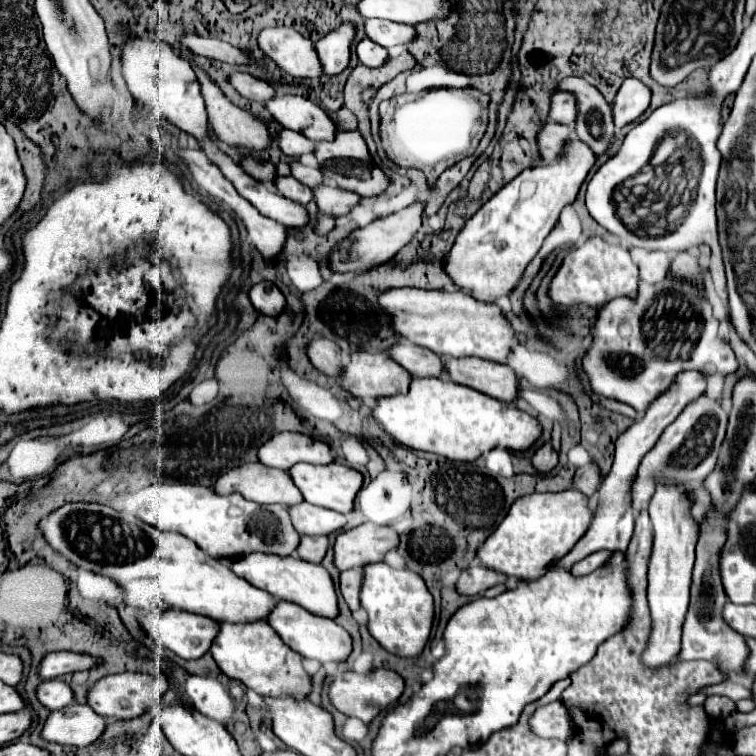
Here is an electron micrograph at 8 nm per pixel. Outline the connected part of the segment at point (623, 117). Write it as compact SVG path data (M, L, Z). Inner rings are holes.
M636 78L624 80L612 106L614 126L622 128L634 122L648 108L648 104L650 104L650 90Z

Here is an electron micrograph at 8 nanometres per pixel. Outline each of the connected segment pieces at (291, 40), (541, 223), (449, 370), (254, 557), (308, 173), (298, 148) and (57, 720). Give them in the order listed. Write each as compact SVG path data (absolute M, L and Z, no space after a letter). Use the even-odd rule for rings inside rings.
M264 28L258 34L258 48L264 52L264 56L268 56L270 60L276 62L276 66L290 76L296 78L318 78L320 76L320 60L316 56L316 48L314 44L304 38L302 34L298 34L292 28Z
M574 138L568 142L568 146L562 148L558 162L534 168L534 172L524 170L510 184L500 188L470 220L466 220L464 228L458 232L452 244L452 250L444 258L444 272L450 276L454 286L458 290L468 290L480 302L494 302L496 298L510 294L514 286L518 284L524 268L536 256L544 238L550 234L550 230L558 222L562 208L576 200L576 194L584 178L588 176L590 168L594 166L594 162L596 162L596 154L582 140Z
M442 356L442 362L444 372L456 384L470 386L482 394L488 394L504 402L512 402L518 396L516 374L506 364L474 356L462 356L462 358Z
M252 552L246 556L240 556L236 560L228 562L230 570L248 580L252 586L266 590L278 600L288 600L294 604L300 604L308 612L316 616L326 616L326 618L336 618L338 614L338 602L336 602L336 590L330 574L326 568L320 564L304 562L296 556L276 556L276 554L262 554L262 552Z
M294 160L294 162L290 162L290 170L296 180L300 180L302 184L306 184L310 188L314 188L316 184L322 184L322 172L318 168L310 168L310 166L304 166L302 162Z
M280 130L276 134L276 142L286 156L298 156L304 152L312 152L310 140L306 136L302 136L300 132L294 132L294 130Z
M70 704L48 714L42 726L42 738L56 744L88 746L104 730L106 720L98 716L88 704Z

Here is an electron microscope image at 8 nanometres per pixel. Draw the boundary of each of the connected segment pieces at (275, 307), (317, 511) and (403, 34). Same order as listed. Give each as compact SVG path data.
M258 282L248 292L252 306L268 316L278 316L284 310L284 294L272 282Z
M300 502L300 504L290 506L288 514L290 514L290 520L292 520L298 534L310 534L310 536L324 534L324 536L328 536L330 532L336 532L346 524L344 514L332 512L328 508L312 506L308 502Z
M364 20L364 32L366 38L370 38L372 42L384 48L406 44L416 36L412 26L392 22L392 20Z

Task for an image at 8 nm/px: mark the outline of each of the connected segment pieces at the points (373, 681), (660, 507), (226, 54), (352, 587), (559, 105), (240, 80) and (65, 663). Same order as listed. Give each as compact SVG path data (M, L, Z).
M376 668L368 674L358 674L354 670L346 670L340 674L340 678L330 682L328 688L328 698L336 710L340 710L346 716L360 718L362 722L370 722L374 716L378 716L388 704L396 702L404 690L404 680L392 670L386 668Z
M684 486L680 488L656 488L648 511L654 526L654 548L648 566L648 606L652 616L652 630L646 648L642 650L642 664L646 668L660 668L668 664L680 652L680 634L690 602L690 584L694 568L694 548L698 542L698 532L688 520L688 496Z
M186 34L180 38L180 44L184 48L188 48L192 54L200 54L206 58L214 58L220 62L228 62L228 64L248 64L250 56L244 54L242 50L222 42L222 40L214 40L214 38L202 38L196 34Z
M350 568L340 572L340 592L352 612L360 608L358 592L360 592L360 568Z
M560 92L550 98L548 120L558 124L574 124L574 116L576 116L576 102L572 100L572 96Z
M232 72L232 74L228 76L228 82L240 92L240 96L244 96L244 98L248 98L248 100L262 102L262 104L276 94L270 84L266 84L266 82L260 80L260 78L254 78L254 76L246 74L246 72Z
M50 652L42 658L38 666L38 676L42 680L50 680L76 670L90 670L92 666L96 666L96 658L92 656L74 652Z

